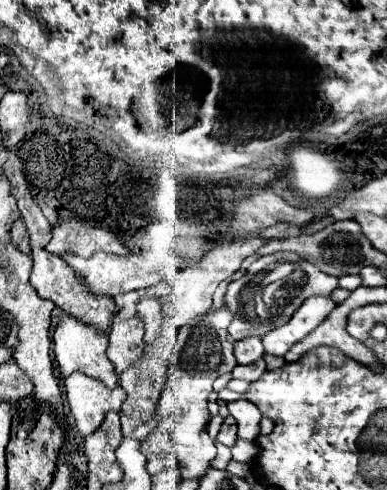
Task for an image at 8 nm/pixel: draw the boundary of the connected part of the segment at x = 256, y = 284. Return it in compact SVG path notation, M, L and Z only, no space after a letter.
M269 255L257 259L247 273L233 281L227 289L225 295L225 303L229 307L229 311L235 315L233 323L229 325L229 337L233 341L249 337L249 335L259 335L263 337L267 331L277 329L279 325L285 325L291 317L291 313L295 313L295 309L299 309L299 305L313 295L323 295L329 297L333 291L337 289L337 277L331 277L319 269L315 269L311 263L307 261L291 261L285 263L281 261L277 267L273 267L273 271L269 269Z

